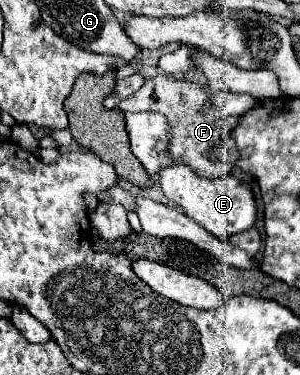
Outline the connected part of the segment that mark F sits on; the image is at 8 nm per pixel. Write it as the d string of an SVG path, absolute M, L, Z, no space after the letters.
M153 76L149 78L133 96L125 98L119 108L129 110L153 110L167 116L173 130L173 140L169 144L171 156L181 164L191 166L193 172L205 178L221 178L233 170L237 164L237 146L233 140L233 124L225 120L225 114L211 104L211 94L205 86L193 82L191 78L173 76Z

